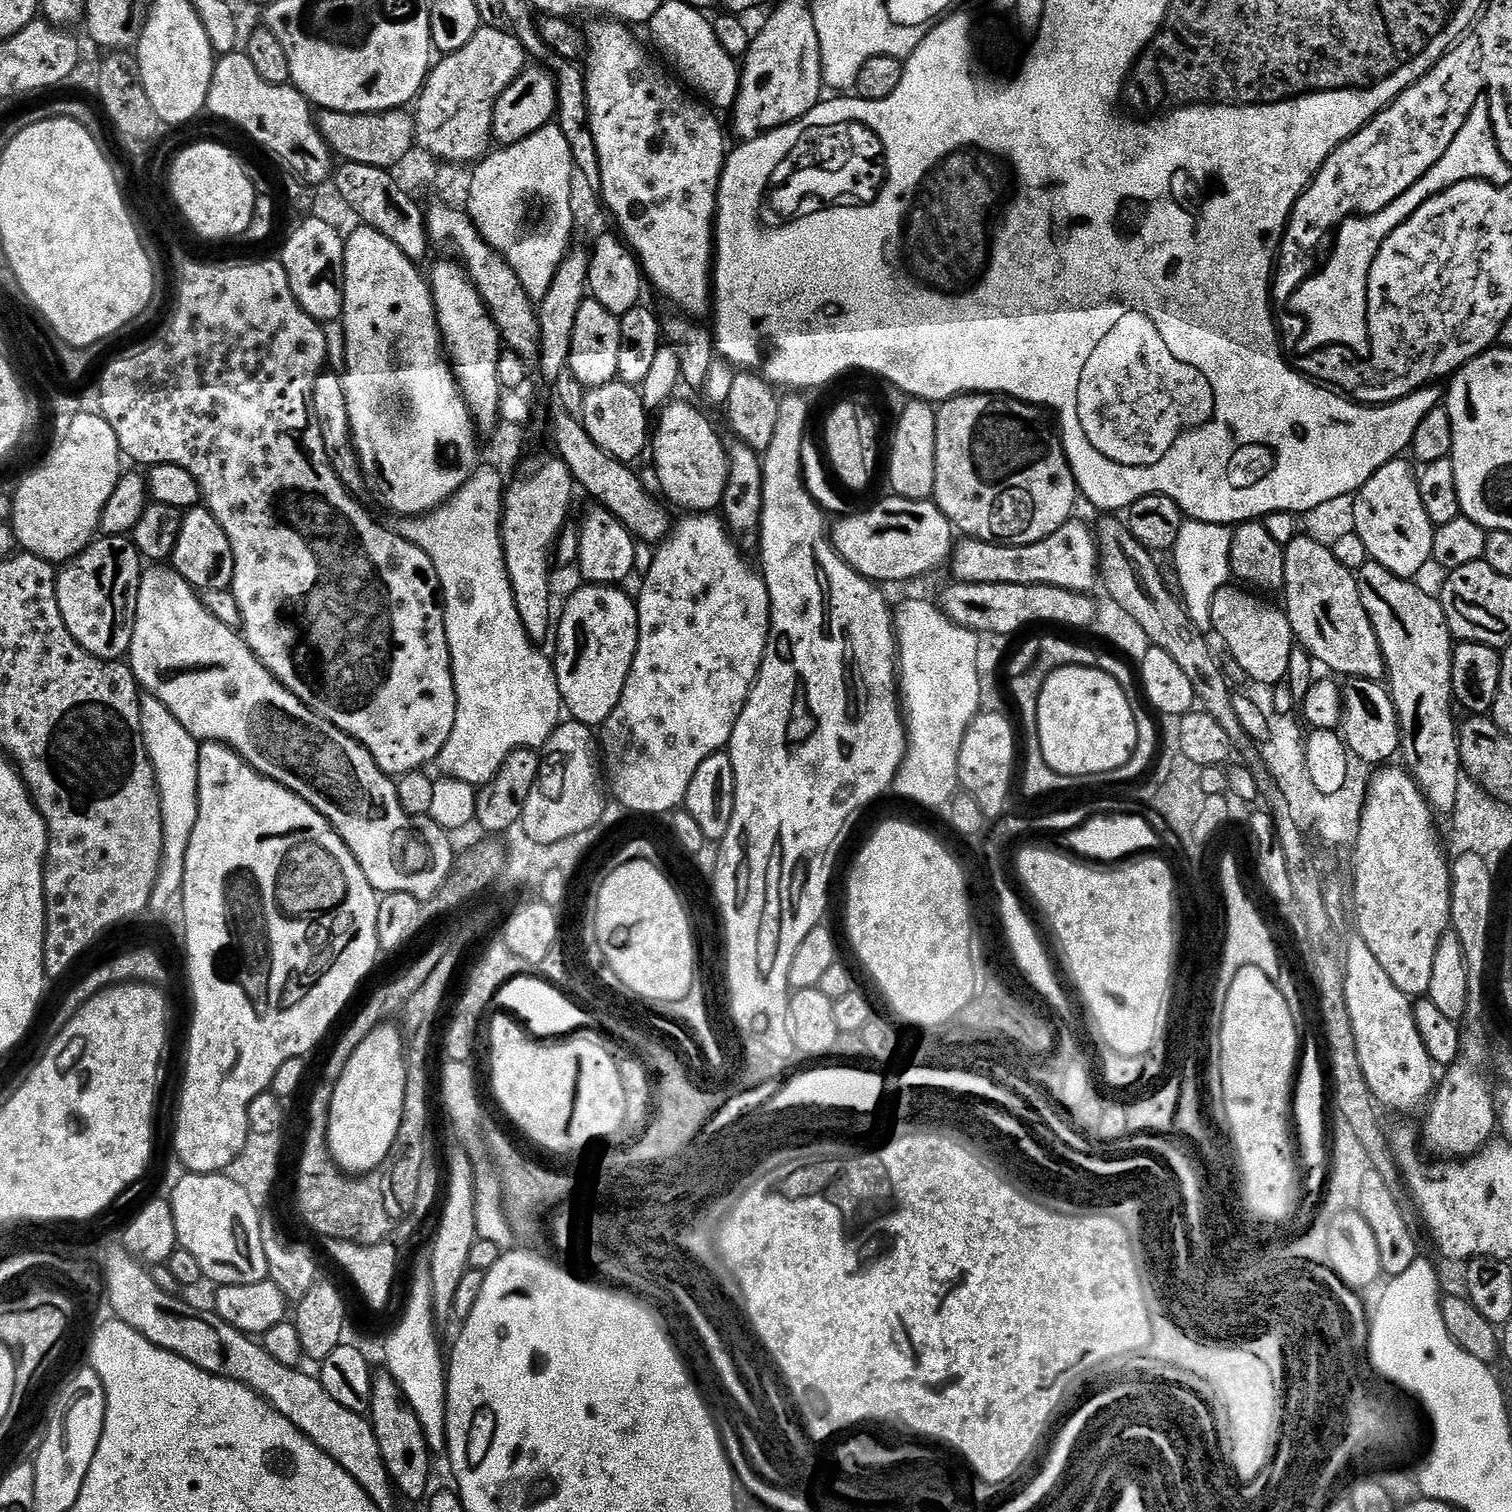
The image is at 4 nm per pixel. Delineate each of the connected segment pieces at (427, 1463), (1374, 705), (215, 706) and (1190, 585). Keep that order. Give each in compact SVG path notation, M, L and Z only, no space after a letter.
M386 1370L377 1371L372 1377L372 1393L367 1415L378 1438L378 1450L382 1450L382 1462L390 1474L393 1489L403 1499L405 1496L408 1500L423 1501L429 1495L428 1479L432 1476L432 1456L428 1453L429 1437L422 1422L417 1418L416 1411L408 1405L404 1391Z
M1357 676L1345 679L1342 684L1344 694L1344 719L1342 735L1348 750L1373 766L1384 766L1392 755L1400 752L1400 719L1392 701L1392 693L1383 683L1363 680Z
M148 566L143 569L138 590L136 617L134 618L134 638L126 660L132 673L136 675L136 683L140 685L141 689L147 695L158 698L158 702L162 702L162 706L166 706L166 710L170 710L170 714L174 714L174 718L178 718L178 722L182 722L182 726L186 726L186 730L190 730L190 734L195 740L225 744L228 748L233 748L248 763L251 771L259 772L264 779L273 780L275 784L280 784L283 788L289 788L291 792L301 796L307 804L314 806L314 810L318 810L318 814L326 817L332 829L340 835L342 843L350 850L350 854L354 854L358 866L362 866L362 874L366 883L377 894L401 892L410 894L415 900L423 902L431 899L435 892L444 885L449 873L453 870L454 861L454 849L449 840L449 833L438 827L427 815L412 816L407 813L399 804L399 796L396 794L397 781L393 777L387 776L376 765L372 755L353 736L348 736L342 730L338 730L338 726L334 726L325 716L315 712L314 709L307 708L289 688L282 686L282 682L278 682L274 678L274 674L270 674L270 670L266 670L264 663L253 654L243 635L237 629L218 622L218 618L214 618L214 614L210 614L210 610L205 606L201 593L188 584L186 578L182 578L175 568Z
M1185 519L1178 530L1178 538L1170 556L1176 559L1176 576L1180 579L1180 592L1184 609L1192 625L1202 633L1212 626L1214 594L1229 583L1231 570L1231 540L1233 529L1226 524L1211 524L1201 520Z

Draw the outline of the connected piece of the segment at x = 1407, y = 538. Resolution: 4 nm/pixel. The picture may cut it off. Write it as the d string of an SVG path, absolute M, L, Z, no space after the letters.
M1397 458L1382 466L1355 493L1353 502L1356 534L1365 543L1369 557L1396 576L1414 578L1422 566L1432 559L1428 532L1434 527L1422 506L1418 494L1417 473L1412 472L1404 458Z

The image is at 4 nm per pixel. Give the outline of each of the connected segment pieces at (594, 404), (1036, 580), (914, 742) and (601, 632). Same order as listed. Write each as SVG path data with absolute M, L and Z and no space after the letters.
M613 382L585 391L584 429L605 454L631 465L640 455L645 455L650 444L650 413L644 406L643 395L633 385Z
M1079 518L1067 520L1054 534L1033 544L991 544L985 540L964 538L953 547L950 569L962 584L1045 584L1051 588L1065 588L1071 592L1091 593L1100 580L1100 550L1091 527L1087 528Z
M910 598L893 611L898 659L898 692L908 734L908 750L893 784L893 793L928 808L945 807L959 789L958 756L965 732L981 712L977 660L980 636L954 623L937 603Z
M585 583L584 588L580 588L568 601L564 604L564 613L559 613L558 623L554 628L554 640L556 636L556 656L554 655L554 663L556 666L556 677L558 678L558 690L560 691L560 699L563 707L566 709L567 715L578 721L580 724L589 726L602 726L606 722L606 718L610 718L610 714L614 710L614 706L618 706L618 698L622 698L622 690L626 686L626 678L630 674L630 666L634 662L634 654L638 650L638 630L640 623L638 622L638 614L636 613L636 600L628 597L623 587L605 586L602 584Z

